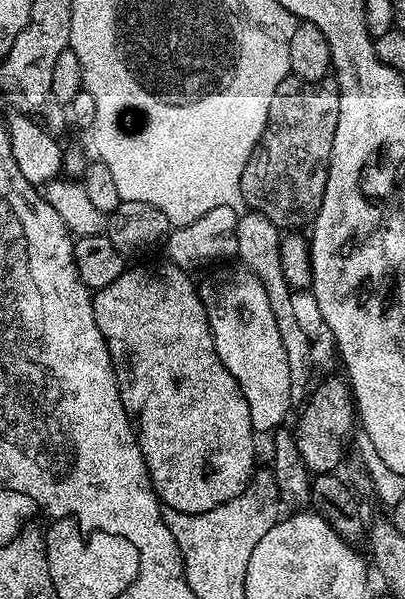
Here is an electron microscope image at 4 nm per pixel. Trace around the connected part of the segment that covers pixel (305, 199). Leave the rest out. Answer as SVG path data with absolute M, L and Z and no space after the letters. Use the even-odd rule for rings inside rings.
M289 76L277 84L277 92L273 92L273 104L269 104L269 116L265 128L261 132L258 144L253 148L249 160L245 164L245 172L241 172L241 196L243 205L248 211L265 216L265 220L272 222L281 232L299 232L310 227L314 223L317 212L323 203L325 196L325 184L329 176L329 160L333 152L333 132L337 132L337 120L339 119L339 85L335 83L334 77L328 76L319 82L306 82L300 78Z

